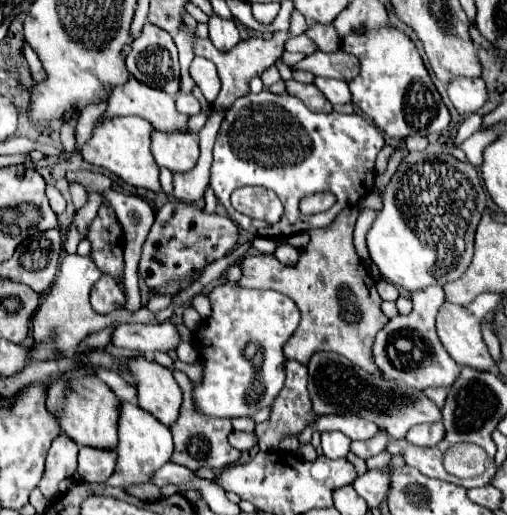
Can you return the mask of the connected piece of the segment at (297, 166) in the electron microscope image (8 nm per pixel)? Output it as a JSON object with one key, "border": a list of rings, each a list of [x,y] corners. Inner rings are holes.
{"border":[[[268,90],[260,94],[250,92],[226,110],[214,144],[210,186],[228,210],[228,216],[240,228],[252,236],[286,238],[290,234],[328,226],[344,206],[356,206],[358,200],[368,196],[374,188],[374,162],[382,146],[384,134],[360,114],[314,114],[292,94],[272,94]],[[248,184],[276,192],[284,204],[284,218],[280,218],[280,222],[260,222],[232,208],[230,194]],[[320,192],[334,194],[336,204],[328,212],[304,216],[298,208],[300,200]]]}

